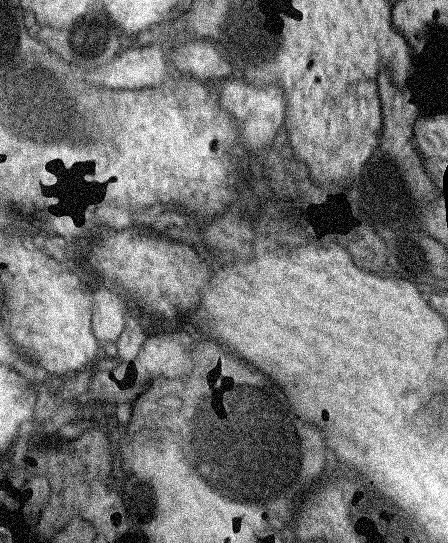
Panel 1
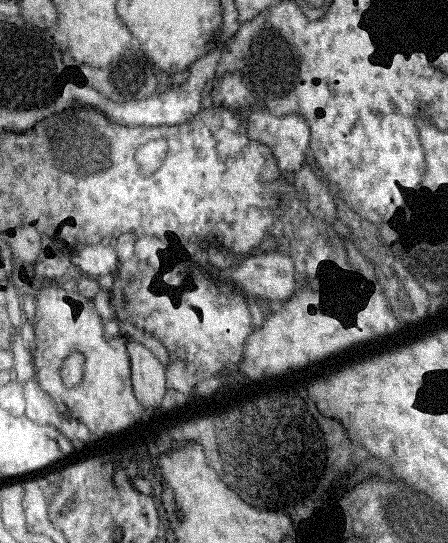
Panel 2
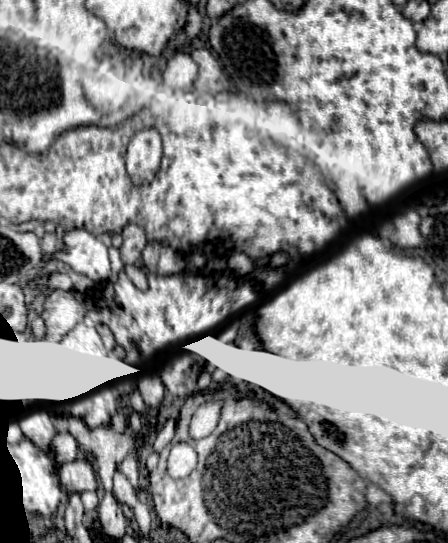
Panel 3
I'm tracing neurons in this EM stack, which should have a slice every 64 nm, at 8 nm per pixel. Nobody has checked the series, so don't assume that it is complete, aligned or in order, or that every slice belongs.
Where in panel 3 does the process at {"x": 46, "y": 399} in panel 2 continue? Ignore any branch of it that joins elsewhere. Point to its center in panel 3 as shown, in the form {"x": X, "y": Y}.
{"x": 38, "y": 425}

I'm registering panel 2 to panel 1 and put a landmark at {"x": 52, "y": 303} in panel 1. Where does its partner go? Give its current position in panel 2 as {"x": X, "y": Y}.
{"x": 91, "y": 355}

